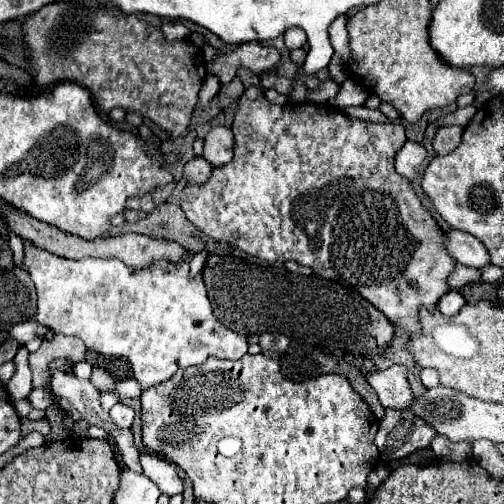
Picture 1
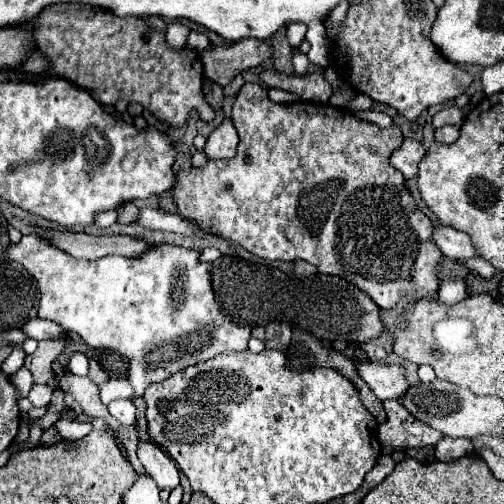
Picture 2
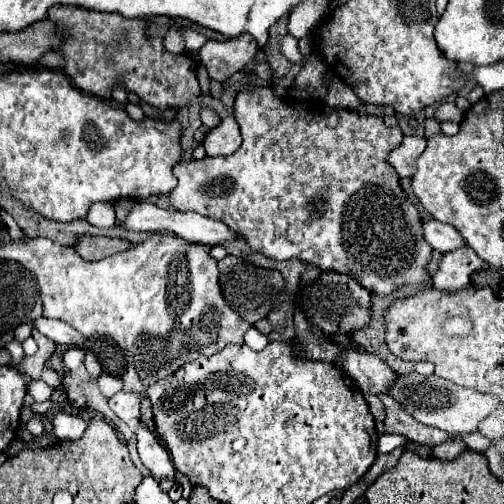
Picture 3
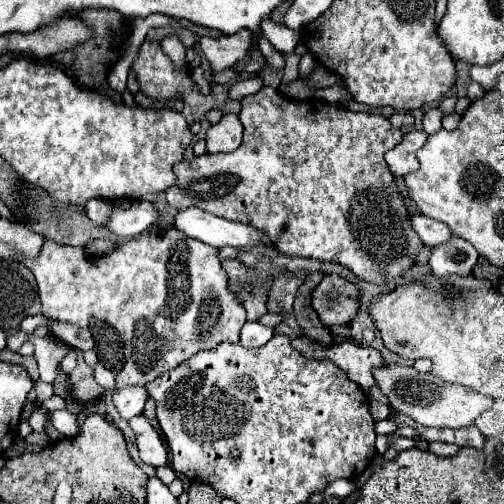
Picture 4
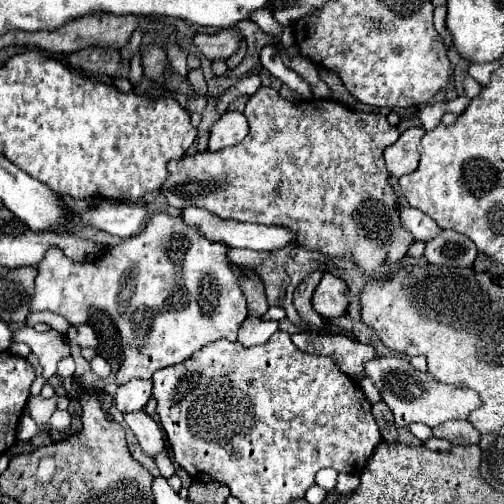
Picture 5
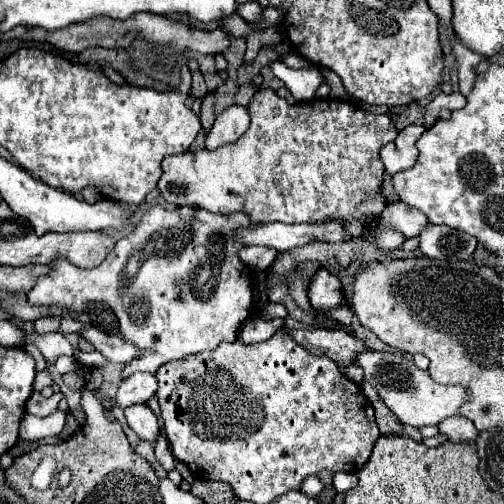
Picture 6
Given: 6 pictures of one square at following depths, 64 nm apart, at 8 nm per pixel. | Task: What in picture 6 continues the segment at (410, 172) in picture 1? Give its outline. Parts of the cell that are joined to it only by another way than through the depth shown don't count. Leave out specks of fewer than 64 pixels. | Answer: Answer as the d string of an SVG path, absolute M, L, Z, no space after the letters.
M406 126L392 144L386 144L380 150L380 158L390 176L394 176L396 172L408 170L416 164L418 160L416 142L424 134L424 130L426 130L424 126Z

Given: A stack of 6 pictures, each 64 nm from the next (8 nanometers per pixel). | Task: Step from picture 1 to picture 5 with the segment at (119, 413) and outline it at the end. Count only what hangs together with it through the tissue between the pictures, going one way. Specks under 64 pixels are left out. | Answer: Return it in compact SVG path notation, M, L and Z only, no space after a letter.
M130 380L128 384L120 386L114 398L116 408L122 414L130 414L142 410L152 396L152 380Z

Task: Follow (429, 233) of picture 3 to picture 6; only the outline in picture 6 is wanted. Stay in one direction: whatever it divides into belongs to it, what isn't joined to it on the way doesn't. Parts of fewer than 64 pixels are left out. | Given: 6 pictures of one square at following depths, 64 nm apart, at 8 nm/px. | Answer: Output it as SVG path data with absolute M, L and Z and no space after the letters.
M388 202L380 216L380 224L382 226L388 224L388 226L400 230L406 238L418 238L420 228L424 228L424 224L430 224L430 220L426 220L424 212L412 208L404 202Z

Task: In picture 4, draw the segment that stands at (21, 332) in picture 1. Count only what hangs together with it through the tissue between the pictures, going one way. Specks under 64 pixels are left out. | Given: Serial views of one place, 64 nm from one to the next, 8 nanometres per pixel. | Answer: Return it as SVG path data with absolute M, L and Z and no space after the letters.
M50 322L48 324L48 334L60 342L64 342L70 348L78 348L78 350L90 350L94 346L92 334L90 330L78 328L76 324L68 324L68 322Z

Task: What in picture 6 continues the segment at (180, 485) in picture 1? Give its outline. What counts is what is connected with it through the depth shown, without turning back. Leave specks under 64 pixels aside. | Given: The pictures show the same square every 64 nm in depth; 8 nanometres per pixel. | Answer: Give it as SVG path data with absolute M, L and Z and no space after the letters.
M136 404L136 406L128 408L126 422L140 436L140 440L144 440L148 444L156 444L158 434L160 434L160 426L158 426L156 416L152 414L152 410L146 404Z

